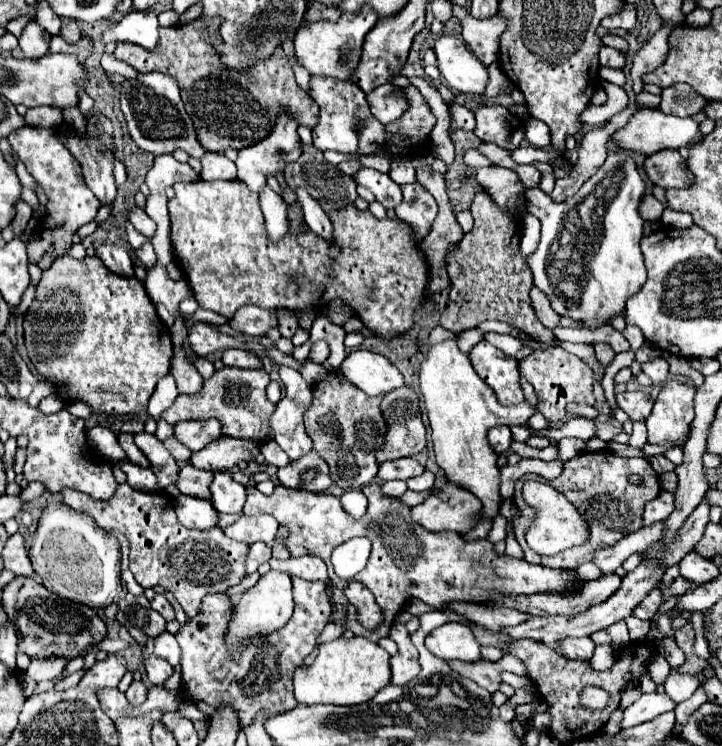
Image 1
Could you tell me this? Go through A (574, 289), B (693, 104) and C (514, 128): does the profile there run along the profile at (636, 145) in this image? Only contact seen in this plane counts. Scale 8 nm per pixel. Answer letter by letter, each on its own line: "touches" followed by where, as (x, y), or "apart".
A: touches (624, 150)
B: touches (672, 114)
C: apart

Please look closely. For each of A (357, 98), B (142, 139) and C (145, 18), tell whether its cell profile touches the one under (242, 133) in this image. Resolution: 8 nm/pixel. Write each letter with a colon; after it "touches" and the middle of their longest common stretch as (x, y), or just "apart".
A: touches (318, 109)
B: touches (185, 108)
C: touches (140, 44)

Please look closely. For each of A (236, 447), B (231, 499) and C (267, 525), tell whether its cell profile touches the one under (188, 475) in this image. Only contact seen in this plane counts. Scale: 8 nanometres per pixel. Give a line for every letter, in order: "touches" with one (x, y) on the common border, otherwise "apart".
A: touches (200, 468)
B: touches (209, 485)
C: apart

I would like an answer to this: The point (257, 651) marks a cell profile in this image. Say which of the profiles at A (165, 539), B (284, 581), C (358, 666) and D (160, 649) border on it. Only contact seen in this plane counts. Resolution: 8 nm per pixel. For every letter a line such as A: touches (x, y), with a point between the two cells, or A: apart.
A: touches (204, 597)
B: touches (263, 631)
C: touches (292, 683)
D: touches (179, 646)

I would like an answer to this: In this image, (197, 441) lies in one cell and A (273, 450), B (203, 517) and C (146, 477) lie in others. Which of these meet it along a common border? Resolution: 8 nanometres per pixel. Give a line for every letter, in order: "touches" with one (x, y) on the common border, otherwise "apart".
A: apart
B: apart
C: apart

